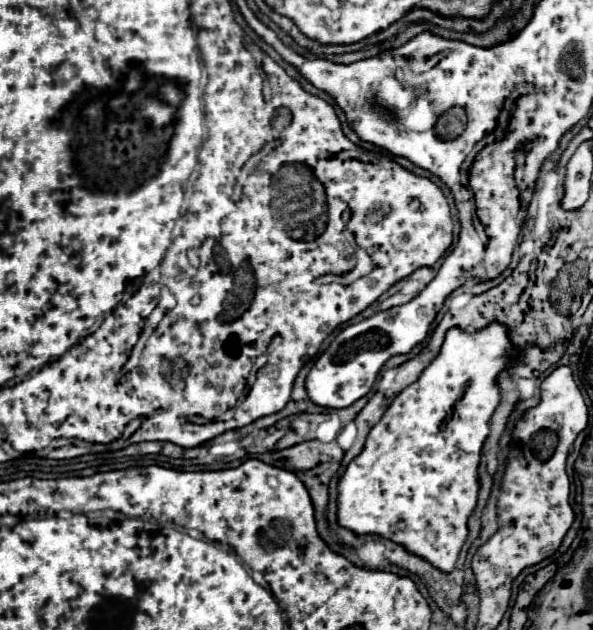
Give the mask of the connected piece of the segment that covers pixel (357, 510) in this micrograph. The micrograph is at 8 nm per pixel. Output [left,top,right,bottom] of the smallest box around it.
[337,322,523,572]

